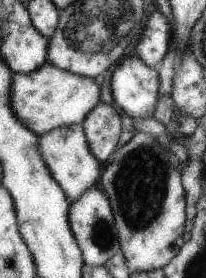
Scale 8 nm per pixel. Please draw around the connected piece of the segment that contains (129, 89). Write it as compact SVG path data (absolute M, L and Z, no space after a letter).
M128 54L111 74L110 91L115 105L133 119L150 117L157 99L157 67L149 67Z

